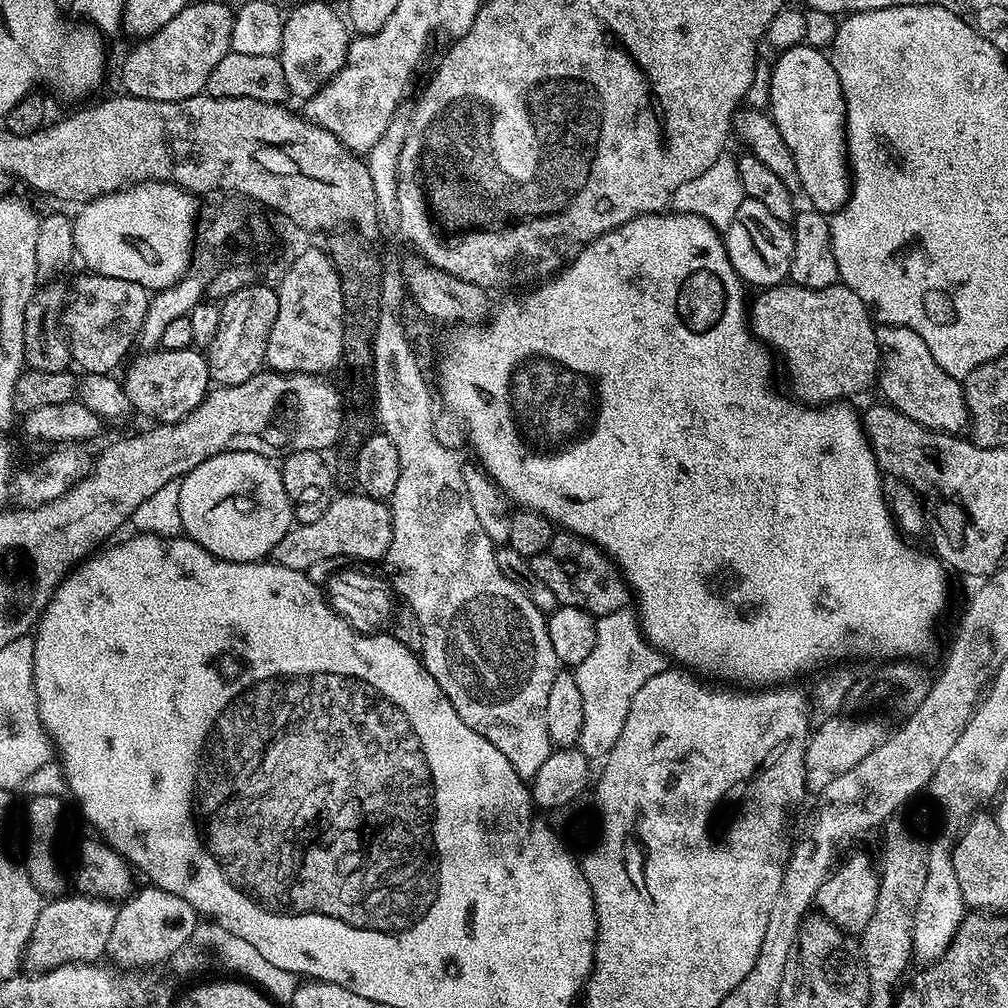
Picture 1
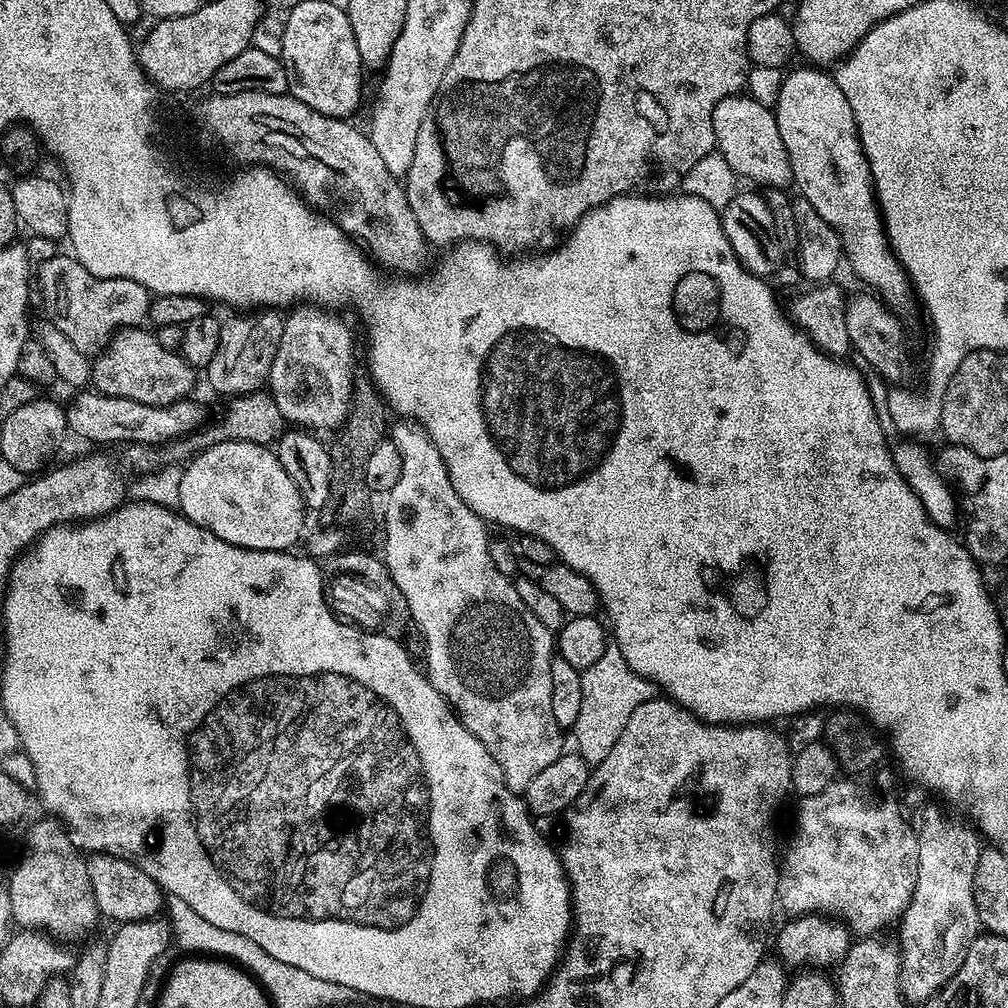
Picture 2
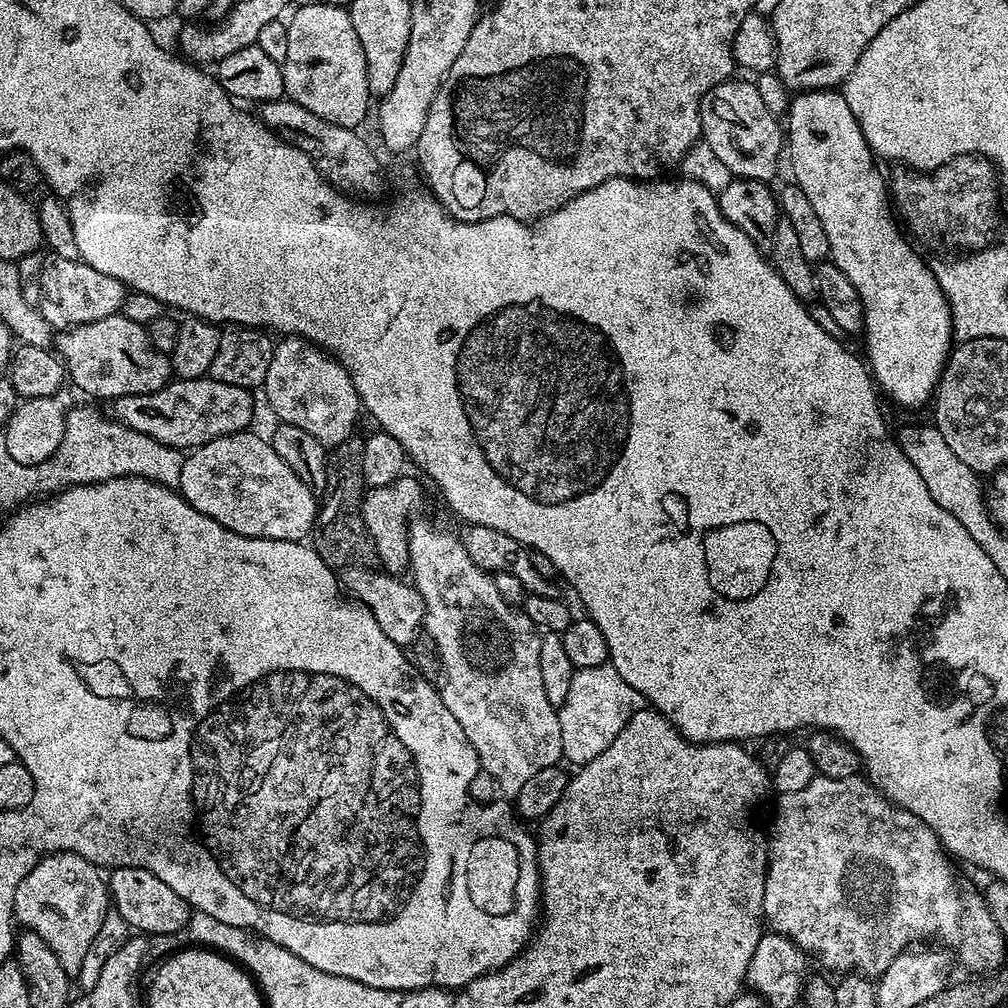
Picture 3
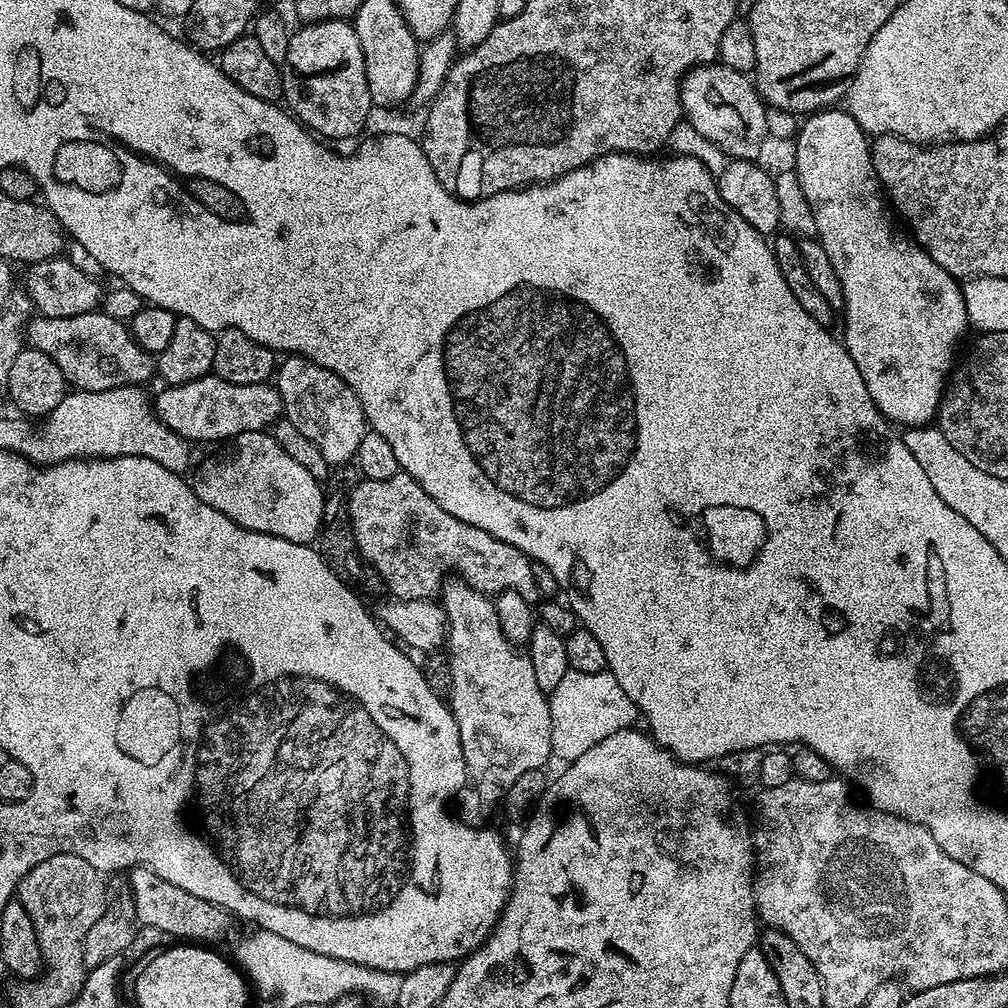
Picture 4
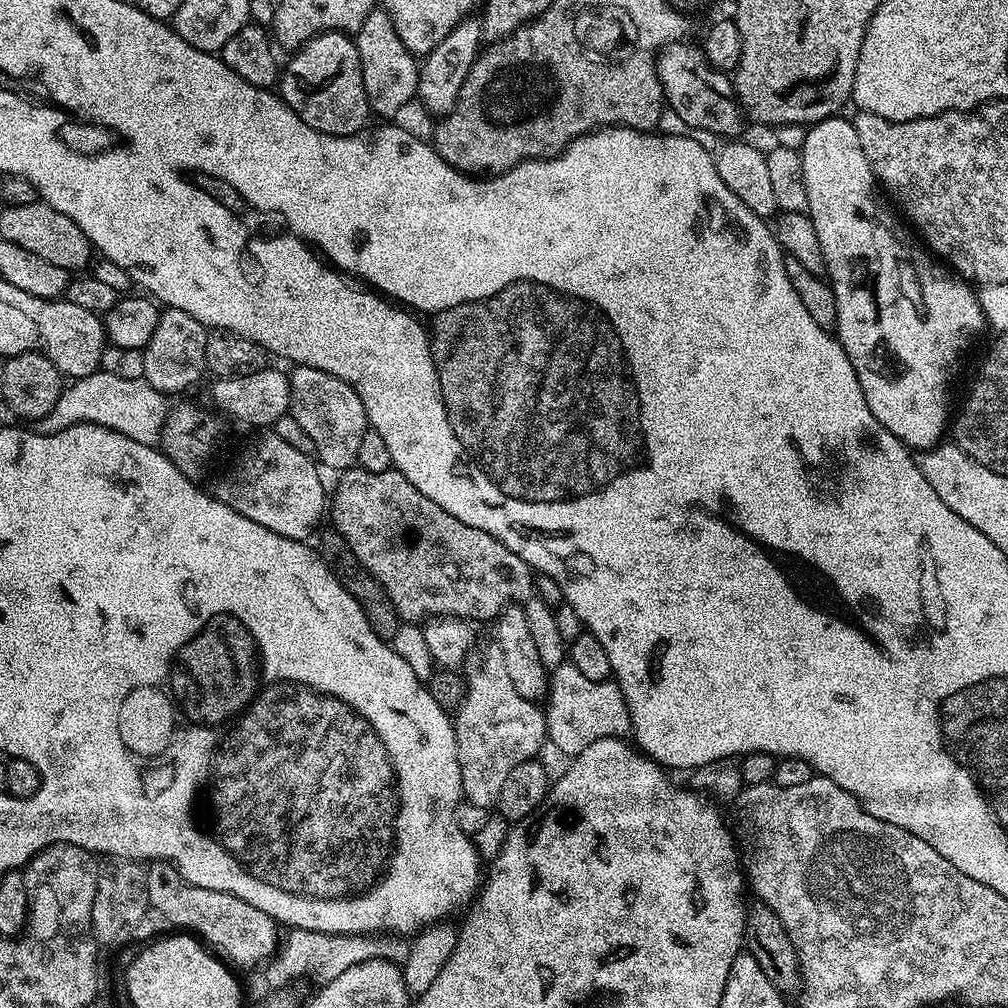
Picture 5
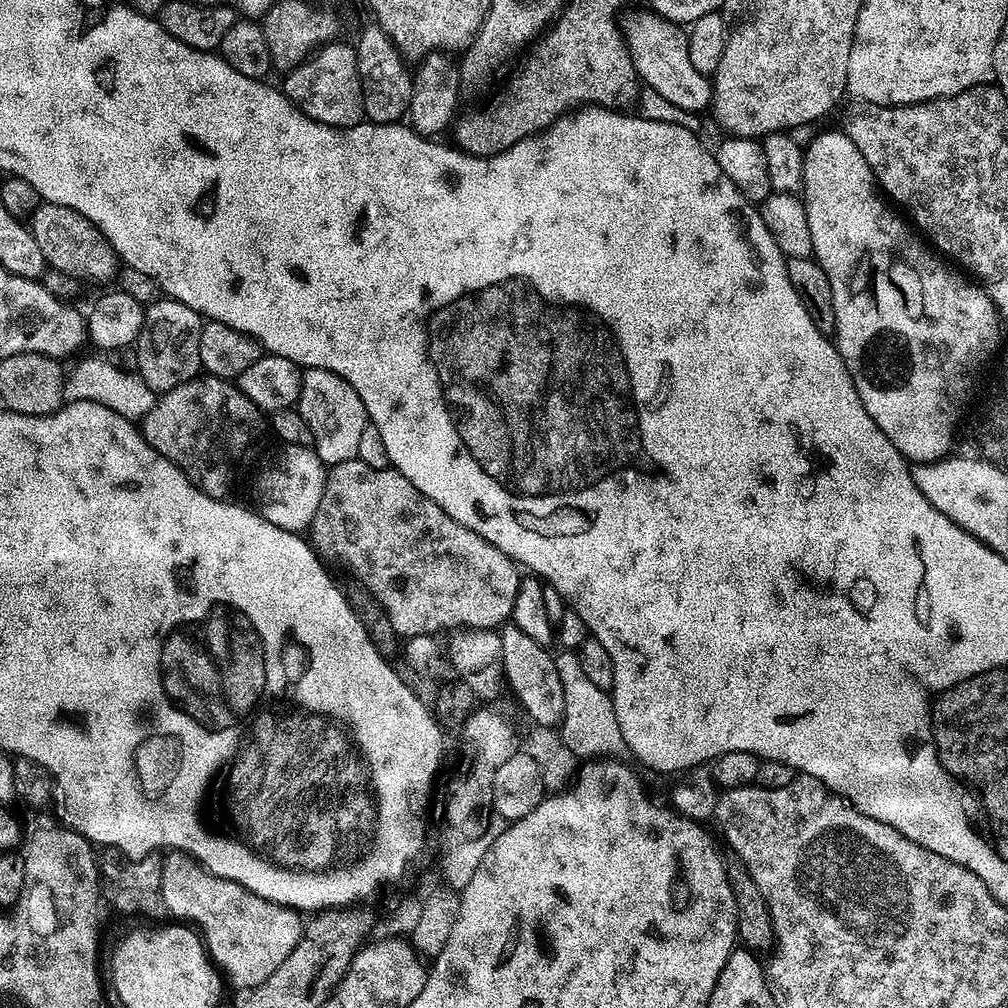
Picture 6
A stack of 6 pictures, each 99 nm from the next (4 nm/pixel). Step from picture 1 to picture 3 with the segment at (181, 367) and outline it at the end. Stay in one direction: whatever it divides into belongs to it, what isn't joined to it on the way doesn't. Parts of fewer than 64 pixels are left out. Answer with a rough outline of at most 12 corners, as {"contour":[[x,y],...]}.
{"contour":[[123,314],[57,331],[71,387],[105,402],[174,376]]}

